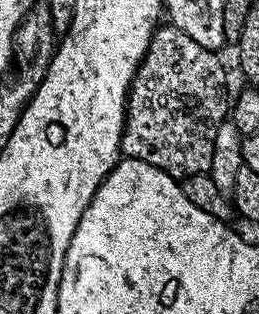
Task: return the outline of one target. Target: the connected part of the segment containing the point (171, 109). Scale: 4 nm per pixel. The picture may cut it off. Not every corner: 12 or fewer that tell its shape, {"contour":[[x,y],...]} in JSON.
{"contour":[[155,29],[126,95],[122,157],[209,173],[226,69]]}

